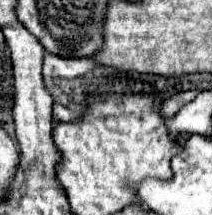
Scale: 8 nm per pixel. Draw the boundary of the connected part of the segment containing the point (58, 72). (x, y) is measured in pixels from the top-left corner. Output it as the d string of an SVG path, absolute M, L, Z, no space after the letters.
M47 54L43 60L43 76L45 78L79 78L97 66L99 64L91 58L67 60L67 58L57 58Z

